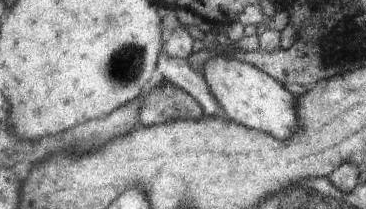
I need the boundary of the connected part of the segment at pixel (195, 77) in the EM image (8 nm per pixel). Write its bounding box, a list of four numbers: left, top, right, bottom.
[158,51,225,117]

